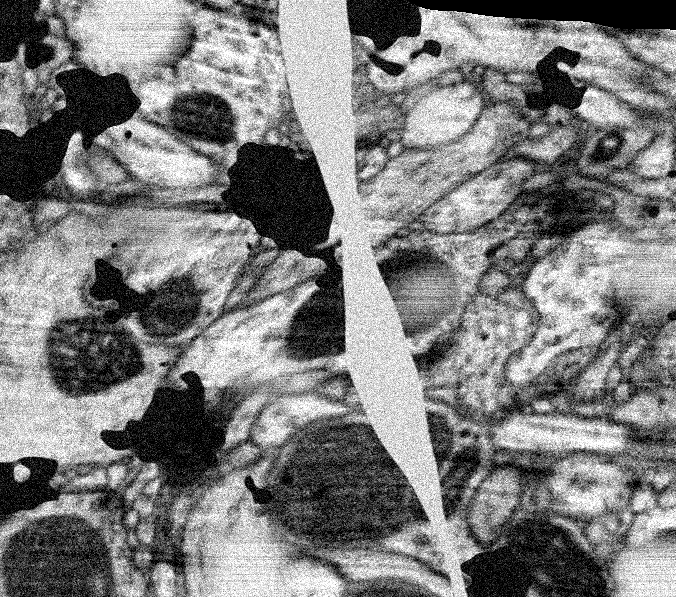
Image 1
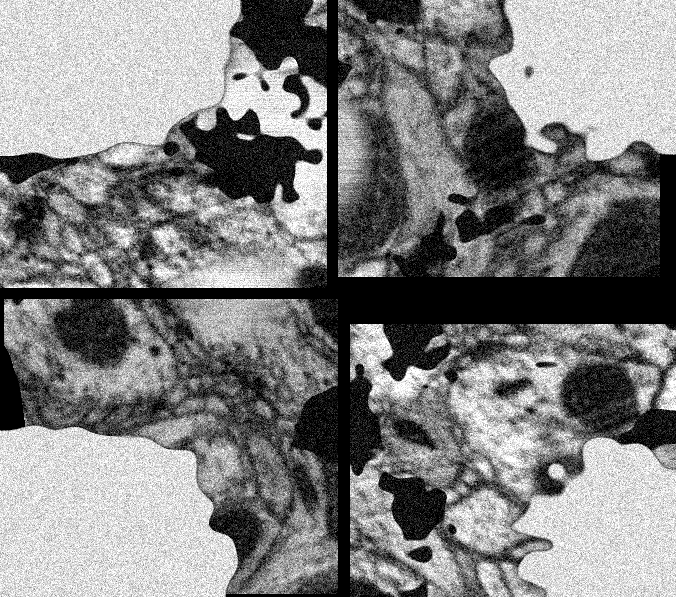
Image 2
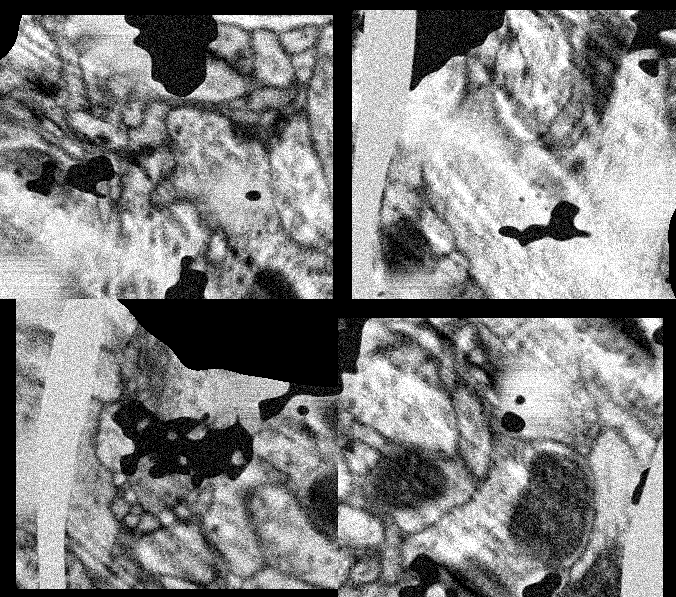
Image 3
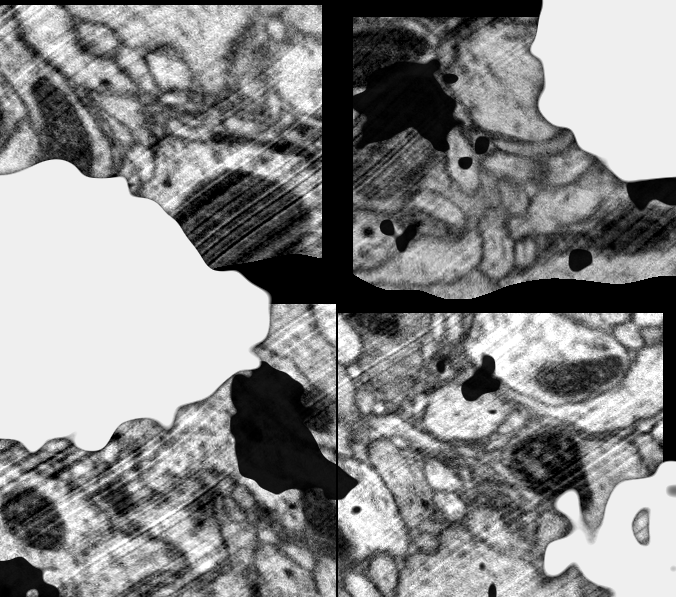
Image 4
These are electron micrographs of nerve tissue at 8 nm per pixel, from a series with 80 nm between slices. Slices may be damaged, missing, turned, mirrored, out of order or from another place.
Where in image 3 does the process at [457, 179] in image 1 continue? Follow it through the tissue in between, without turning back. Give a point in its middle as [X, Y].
[28, 413]

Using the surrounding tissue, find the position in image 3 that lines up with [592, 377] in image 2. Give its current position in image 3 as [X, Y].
[336, 483]

